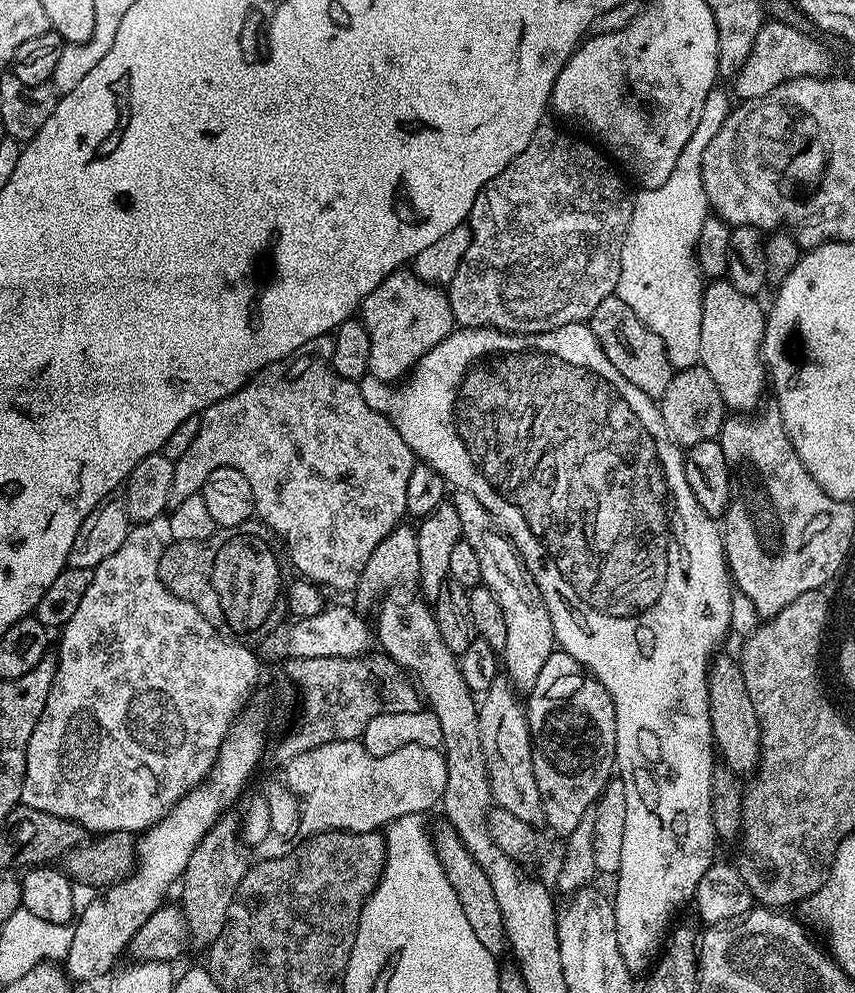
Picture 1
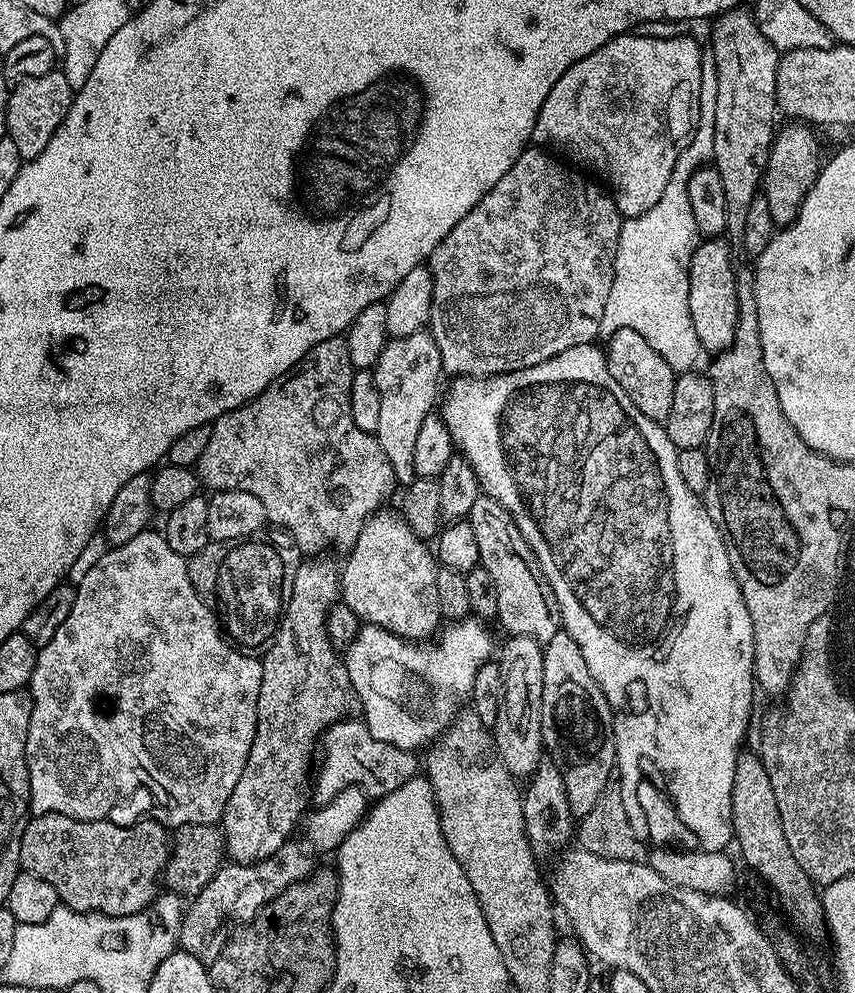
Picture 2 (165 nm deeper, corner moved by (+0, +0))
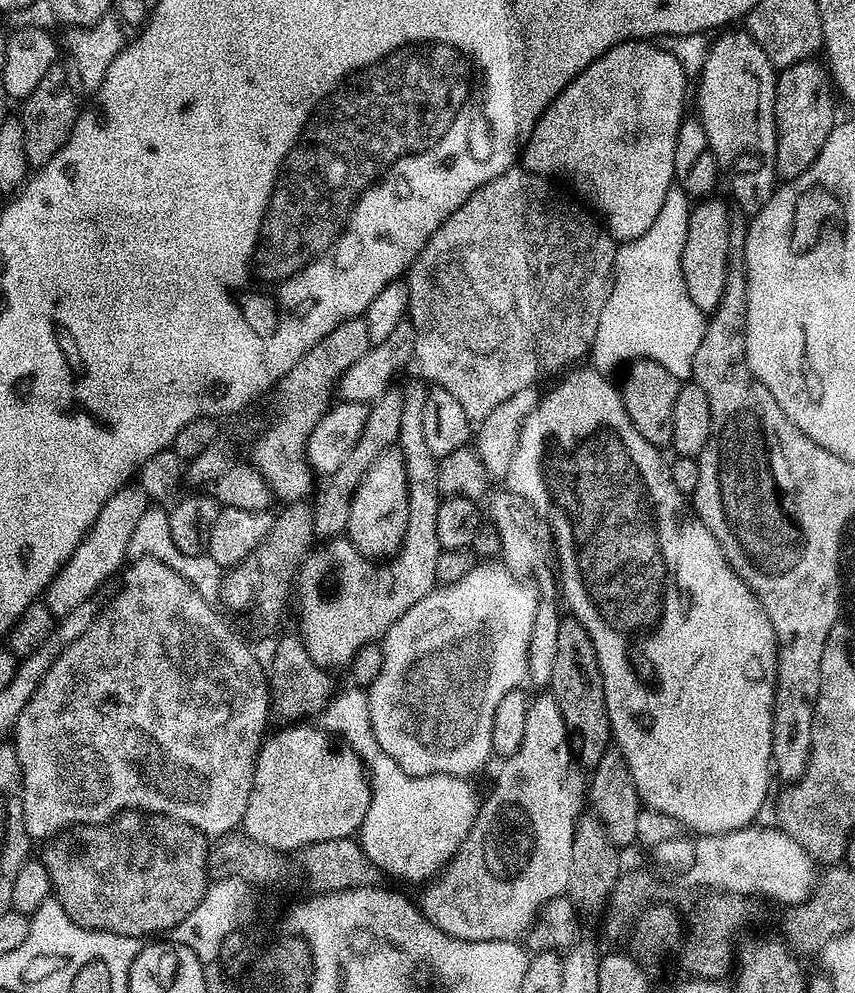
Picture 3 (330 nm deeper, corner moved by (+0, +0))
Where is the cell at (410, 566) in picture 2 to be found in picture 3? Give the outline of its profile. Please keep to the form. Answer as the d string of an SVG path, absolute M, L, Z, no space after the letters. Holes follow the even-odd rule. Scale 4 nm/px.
M400 450L383 452L358 486L350 506L347 539L361 556L391 558L404 544L408 529L408 471Z

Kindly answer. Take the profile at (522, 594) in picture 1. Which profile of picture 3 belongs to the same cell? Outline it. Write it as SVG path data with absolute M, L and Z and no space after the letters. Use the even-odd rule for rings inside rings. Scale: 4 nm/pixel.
M511 490L503 491L493 491L486 500L487 519L496 527L500 539L502 563L517 578L523 577L523 572L532 572L531 579L539 595L544 598L555 597L555 592L556 595L558 592L558 580L554 575L553 565L552 568L548 565L548 556L550 560L554 552L553 541L549 539L548 524L536 513L534 506L526 502L526 498L514 494Z

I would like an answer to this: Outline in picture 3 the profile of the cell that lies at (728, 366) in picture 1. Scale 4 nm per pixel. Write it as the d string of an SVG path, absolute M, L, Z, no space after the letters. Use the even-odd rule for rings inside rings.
M704 198L691 205L690 222L686 226L686 246L682 250L682 278L686 282L686 294L690 294L690 302L694 302L694 306L705 314L711 314L718 302L722 302L728 269L730 208L716 199Z

